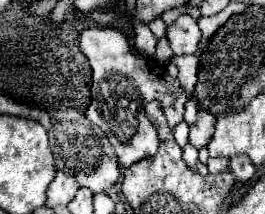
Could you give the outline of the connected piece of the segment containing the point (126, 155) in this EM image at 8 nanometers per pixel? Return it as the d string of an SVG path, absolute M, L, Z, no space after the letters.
M114 28L84 30L80 36L80 48L92 66L92 102L84 112L86 118L102 128L116 150L118 164L122 168L128 168L142 158L154 156L158 150L158 134L146 118L144 106L152 100L162 102L162 108L168 110L166 114L172 114L172 124L178 124L184 116L184 104L188 100L188 94L184 88L180 88L180 82L168 76L164 62L130 52L128 38Z

